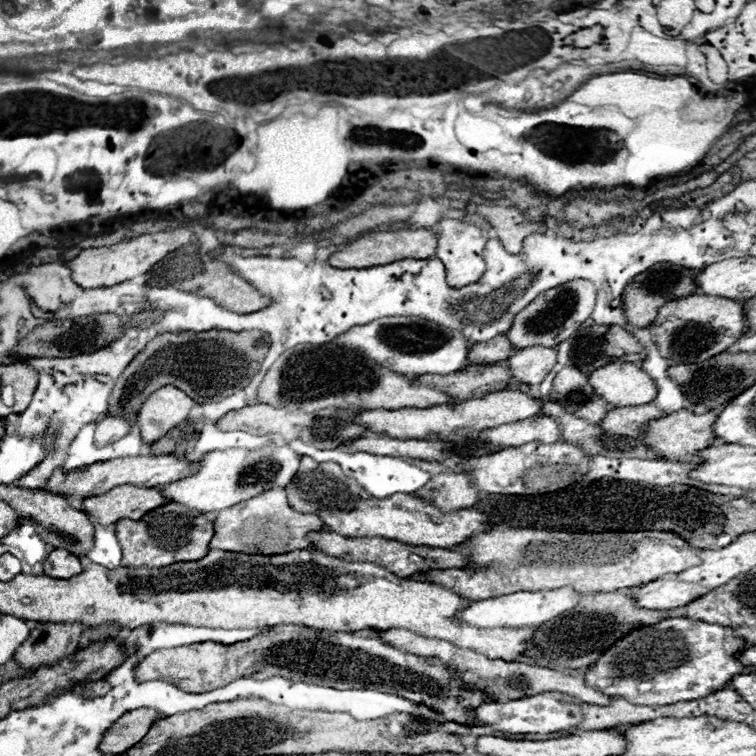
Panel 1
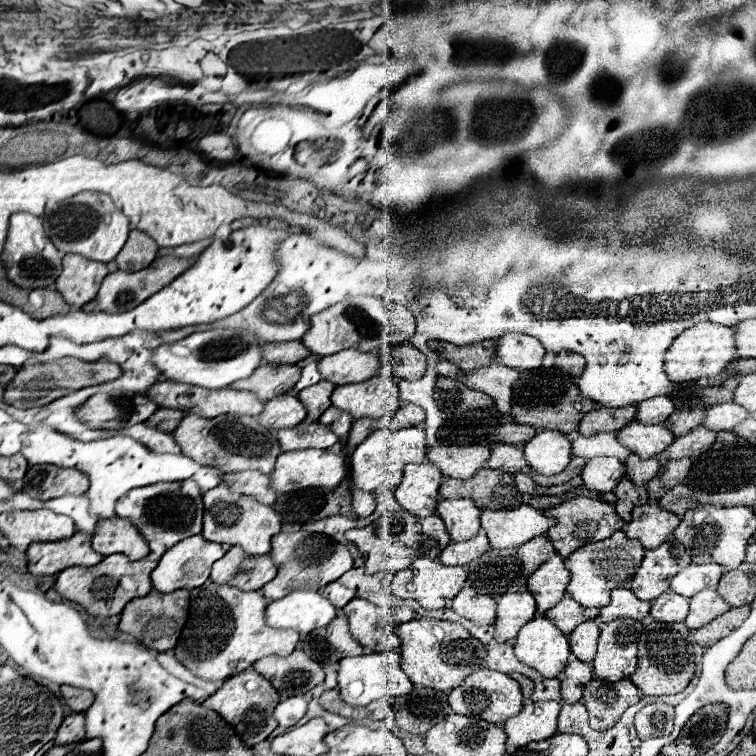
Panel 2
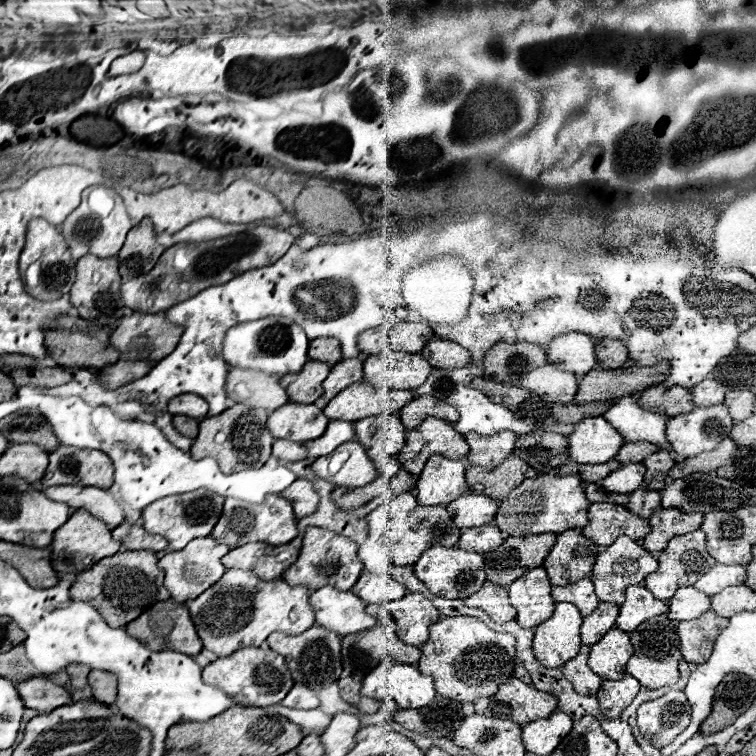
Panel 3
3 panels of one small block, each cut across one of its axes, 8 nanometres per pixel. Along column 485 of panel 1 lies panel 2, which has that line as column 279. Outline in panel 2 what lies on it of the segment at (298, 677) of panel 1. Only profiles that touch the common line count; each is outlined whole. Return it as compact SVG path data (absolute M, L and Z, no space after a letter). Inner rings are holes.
M244 670L244 672L238 672L230 678L226 678L224 684L220 686L220 690L216 690L204 702L204 706L216 710L222 718L228 718L228 722L232 722L232 726L236 726L236 732L240 734L240 738L244 738L244 742L248 742L248 746L254 746L254 744L266 740L270 736L270 732L278 726L278 722L272 716L278 702L280 702L280 694L262 674L258 674L254 670Z

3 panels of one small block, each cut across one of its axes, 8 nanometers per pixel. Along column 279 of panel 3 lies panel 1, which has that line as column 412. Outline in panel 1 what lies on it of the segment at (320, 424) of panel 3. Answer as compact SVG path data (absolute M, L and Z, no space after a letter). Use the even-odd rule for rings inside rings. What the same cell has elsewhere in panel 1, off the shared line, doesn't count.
M502 390L494 394L486 394L484 398L472 398L464 400L456 406L434 406L426 410L374 410L374 412L362 412L356 416L358 424L368 426L372 432L390 436L390 438L430 438L430 436L466 436L470 432L488 430L494 426L502 426L506 422L516 422L524 418L538 416L542 410L542 400L534 398L520 390Z

